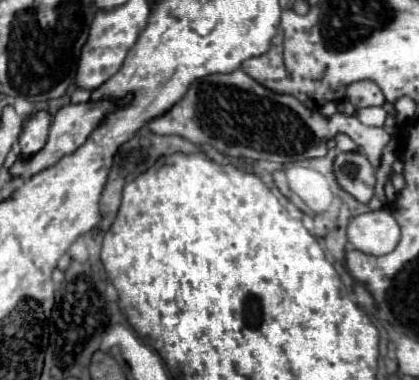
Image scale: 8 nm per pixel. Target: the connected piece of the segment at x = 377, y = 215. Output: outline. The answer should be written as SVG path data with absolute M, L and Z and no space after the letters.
M387 207L353 217L347 227L349 243L367 255L387 255L399 243L399 225Z

